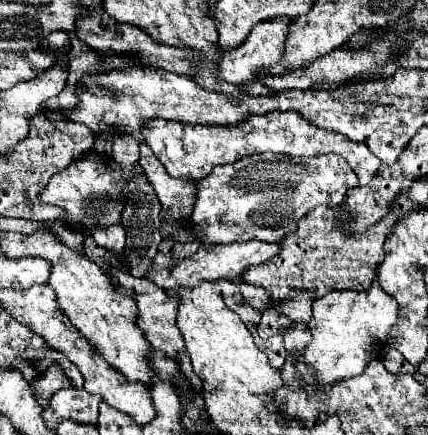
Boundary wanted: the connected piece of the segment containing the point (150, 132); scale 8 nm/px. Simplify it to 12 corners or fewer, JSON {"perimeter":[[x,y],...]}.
{"perimeter":[[297,111],[233,127],[153,119],[143,125],[167,173],[203,179],[265,151],[335,151],[361,185],[379,159],[363,143],[319,129]]}

